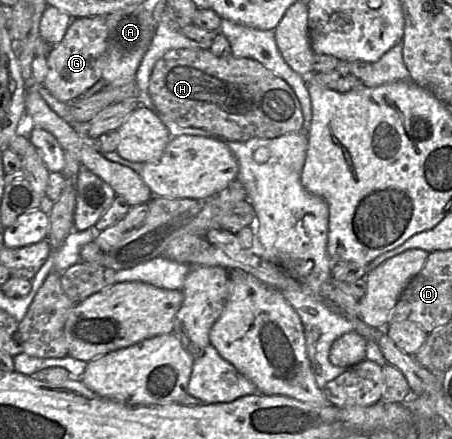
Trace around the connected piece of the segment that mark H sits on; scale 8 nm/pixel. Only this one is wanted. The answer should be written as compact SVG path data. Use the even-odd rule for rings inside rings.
M173 49L155 63L148 92L157 109L177 124L205 129L214 135L211 137L223 141L276 138L304 129L301 104L293 89L285 80L250 58L217 57L209 49Z

